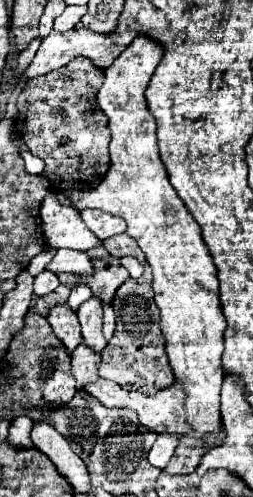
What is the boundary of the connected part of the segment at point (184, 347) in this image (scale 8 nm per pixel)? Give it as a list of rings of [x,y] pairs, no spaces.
[[[137,35],[131,45],[113,61],[111,67],[105,69],[105,81],[97,93],[97,103],[101,111],[109,119],[109,131],[111,131],[111,167],[105,175],[105,179],[91,191],[59,191],[55,193],[59,203],[65,207],[73,207],[77,211],[83,209],[99,209],[105,213],[111,213],[115,217],[125,219],[127,233],[139,243],[141,251],[145,253],[149,265],[153,267],[153,291],[155,291],[155,303],[161,311],[161,329],[165,335],[165,351],[169,357],[169,365],[175,373],[177,385],[163,389],[155,395],[147,395],[145,401],[137,401],[137,393],[123,391],[115,381],[109,379],[97,379],[95,383],[87,383],[83,389],[87,389],[89,395],[99,399],[107,407],[131,407],[137,411],[141,425],[155,433],[195,433],[195,437],[203,437],[205,433],[213,431],[217,433],[221,429],[221,415],[219,415],[219,391],[221,383],[225,379],[221,369],[221,355],[223,355],[223,331],[225,331],[225,317],[221,313],[219,303],[219,281],[217,281],[217,269],[213,265],[213,257],[201,237],[201,227],[191,217],[175,189],[169,185],[167,171],[159,159],[157,139],[155,139],[155,119],[147,107],[145,101],[145,89],[149,85],[149,79],[153,71],[157,69],[161,57],[163,57],[163,45],[153,41],[147,35]]]

